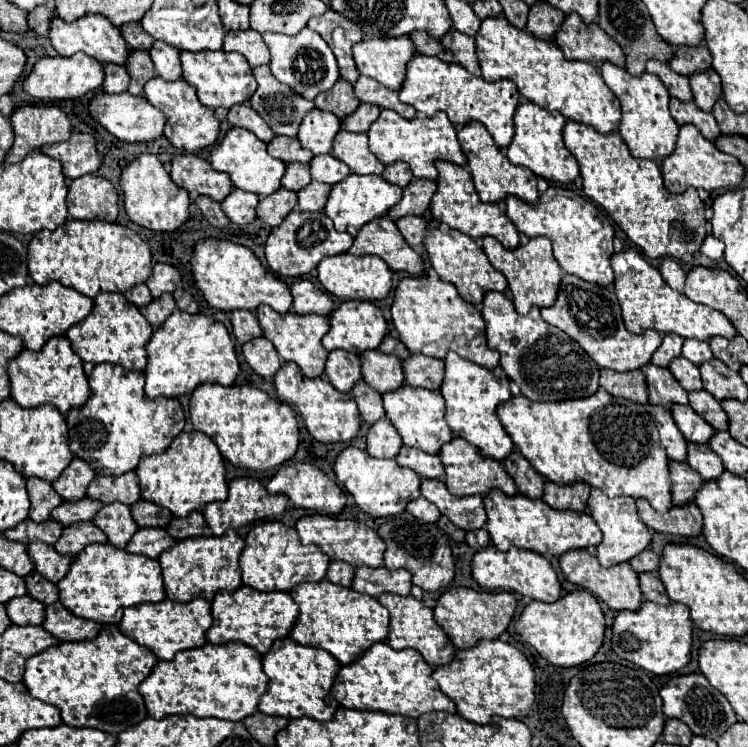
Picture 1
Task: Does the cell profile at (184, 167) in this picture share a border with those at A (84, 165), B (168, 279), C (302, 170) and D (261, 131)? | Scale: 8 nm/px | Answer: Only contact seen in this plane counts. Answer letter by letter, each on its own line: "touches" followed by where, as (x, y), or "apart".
A: apart
B: apart
C: apart
D: apart

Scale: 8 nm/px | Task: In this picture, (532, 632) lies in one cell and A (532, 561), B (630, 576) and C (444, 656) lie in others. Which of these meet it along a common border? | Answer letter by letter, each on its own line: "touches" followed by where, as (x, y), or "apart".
A: touches (545, 601)
B: touches (590, 593)
C: apart

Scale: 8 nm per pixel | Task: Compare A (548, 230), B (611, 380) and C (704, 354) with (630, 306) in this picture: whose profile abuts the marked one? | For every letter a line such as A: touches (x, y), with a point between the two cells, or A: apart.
A: touches (611, 267)
B: apart
C: touches (696, 339)

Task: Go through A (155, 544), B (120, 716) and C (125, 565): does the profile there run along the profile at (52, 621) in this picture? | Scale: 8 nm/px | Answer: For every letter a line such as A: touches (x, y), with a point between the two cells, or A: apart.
A: apart
B: touches (82, 640)
C: touches (79, 616)

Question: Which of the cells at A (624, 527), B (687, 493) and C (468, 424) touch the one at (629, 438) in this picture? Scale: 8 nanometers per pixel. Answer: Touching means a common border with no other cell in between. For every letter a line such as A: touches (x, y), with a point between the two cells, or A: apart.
A: touches (612, 496)
B: touches (670, 482)
C: touches (501, 423)

